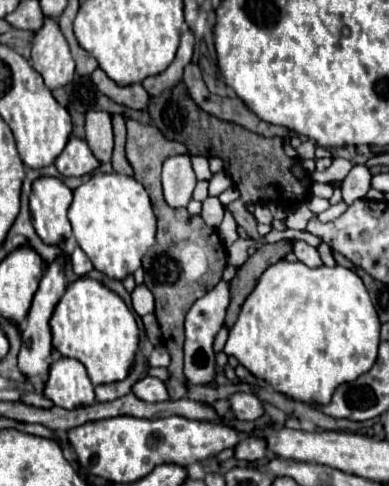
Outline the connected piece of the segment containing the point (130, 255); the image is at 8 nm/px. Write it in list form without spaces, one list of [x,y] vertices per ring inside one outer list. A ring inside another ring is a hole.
[[[97,173],[73,191],[69,221],[77,245],[87,253],[93,267],[107,277],[123,279],[139,265],[145,251],[155,243],[155,213],[147,189],[131,175]]]

